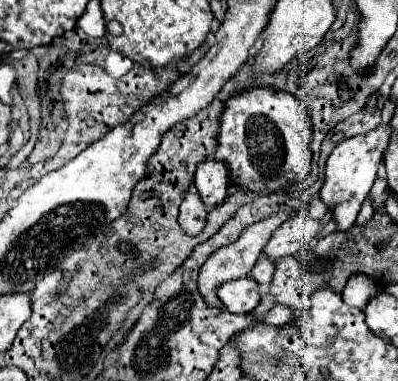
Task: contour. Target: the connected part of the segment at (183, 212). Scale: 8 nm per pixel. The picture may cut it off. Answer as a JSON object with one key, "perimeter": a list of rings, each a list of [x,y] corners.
{"perimeter":[[[191,185],[183,193],[183,201],[179,207],[179,223],[185,229],[185,233],[197,235],[197,233],[201,233],[201,229],[205,225],[205,217],[207,217],[207,209],[203,205],[203,199],[199,197],[195,185]]]}

